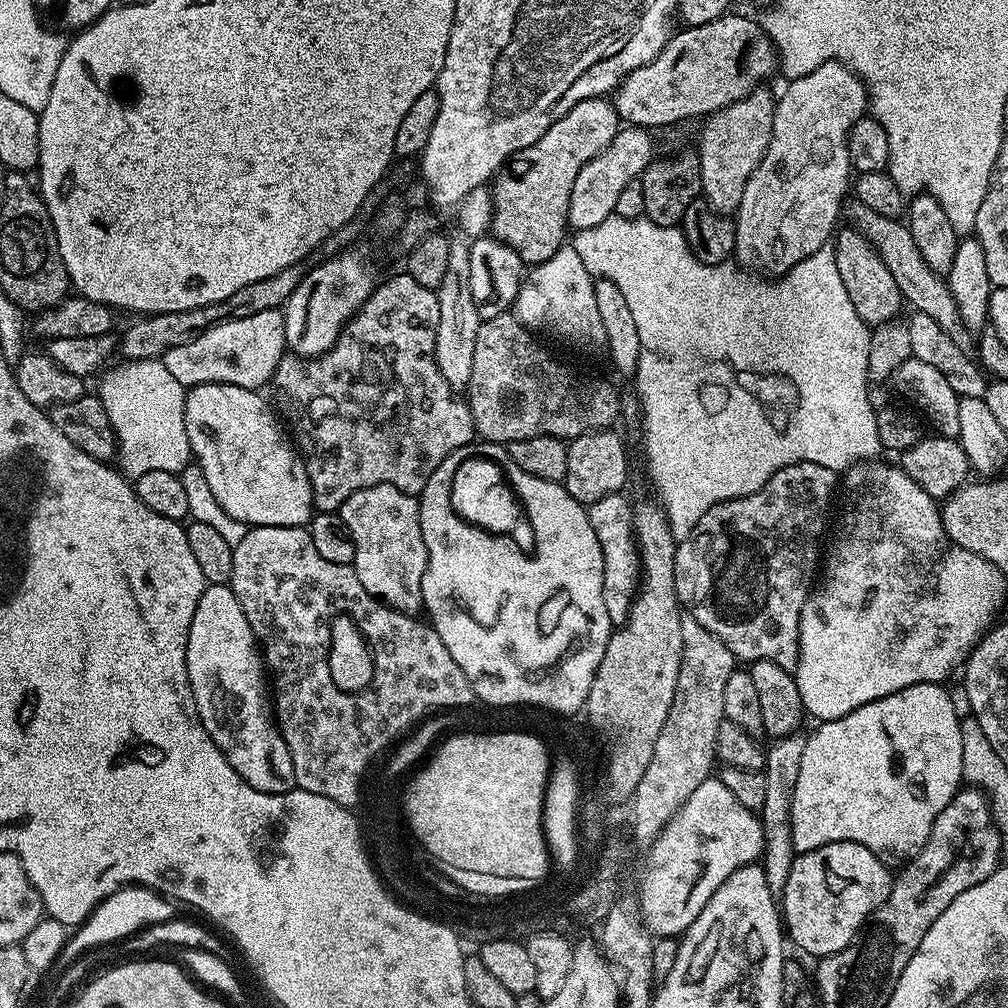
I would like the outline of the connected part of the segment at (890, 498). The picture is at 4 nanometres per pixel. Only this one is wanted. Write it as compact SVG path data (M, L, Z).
M857 462L847 469L842 476L842 488L848 491L848 501L844 504L844 517L840 520L840 529L828 548L828 557L822 560L822 576L824 581L815 585L800 615L800 657L796 663L796 685L798 694L802 694L805 713L809 717L817 716L817 721L837 720L850 714L855 708L892 697L898 690L906 690L906 686L915 684L940 684L967 661L972 649L980 643L980 637L993 627L992 615L1004 604L1004 584L1006 577L1000 573L986 558L952 543L952 539L944 529L944 518L939 503L914 482L914 478L906 475L903 468L880 462Z

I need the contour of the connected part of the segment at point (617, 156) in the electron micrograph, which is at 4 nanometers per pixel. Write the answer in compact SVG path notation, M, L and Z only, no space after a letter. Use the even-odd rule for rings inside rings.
M621 127L610 146L603 148L593 160L582 166L582 170L578 170L568 211L568 223L573 229L593 228L598 226L598 222L606 222L606 218L614 215L618 194L622 194L623 188L630 181L643 177L645 168L654 159L652 136L653 133L647 128Z

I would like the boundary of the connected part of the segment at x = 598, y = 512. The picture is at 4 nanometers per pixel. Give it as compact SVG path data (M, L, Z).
M615 492L587 505L590 526L594 526L594 534L598 534L598 546L602 546L604 559L602 598L606 602L606 614L610 614L610 622L614 626L622 625L628 620L628 609L642 575L640 549L636 542L636 526L632 521L634 504L626 497L627 495Z

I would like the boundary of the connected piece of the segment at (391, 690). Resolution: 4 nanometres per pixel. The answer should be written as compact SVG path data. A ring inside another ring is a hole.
M252 526L249 527L248 533L242 542L238 543L236 548L232 549L234 554L234 574L232 575L232 583L230 585L232 592L238 598L238 602L242 606L242 614L246 614L246 622L250 622L250 630L256 635L257 645L262 649L262 660L270 672L270 684L276 687L276 700L274 699L274 719L280 729L282 738L286 742L286 746L290 750L290 758L294 762L294 778L296 779L296 788L302 792L310 794L322 794L322 798L330 798L334 802L345 806L352 806L352 803L359 801L362 796L362 781L360 775L368 768L368 763L383 750L387 749L393 742L399 741L417 722L425 719L433 710L448 710L444 708L460 708L463 704L473 703L474 695L470 682L466 678L466 674L462 674L462 670L458 670L458 662L454 662L454 658L450 658L450 650L446 650L446 646L442 646L442 638L438 638L438 634L434 631L431 624L423 619L417 618L415 615L406 612L396 612L387 604L381 604L380 601L374 599L366 590L366 586L362 586L362 582L358 582L358 574L355 567L350 564L339 564L338 562L329 562L328 559L322 558L322 554L318 554L318 550L314 547L314 542L310 542L310 534L307 527L287 528L286 526ZM358 616L360 626L360 642L364 646L366 658L368 658L368 666L370 666L370 674L368 680L362 686L356 688L344 688L344 694L336 694L330 678L328 678L328 670L326 664L330 664L330 648L328 648L328 636L334 642L334 624L338 620L354 620Z

